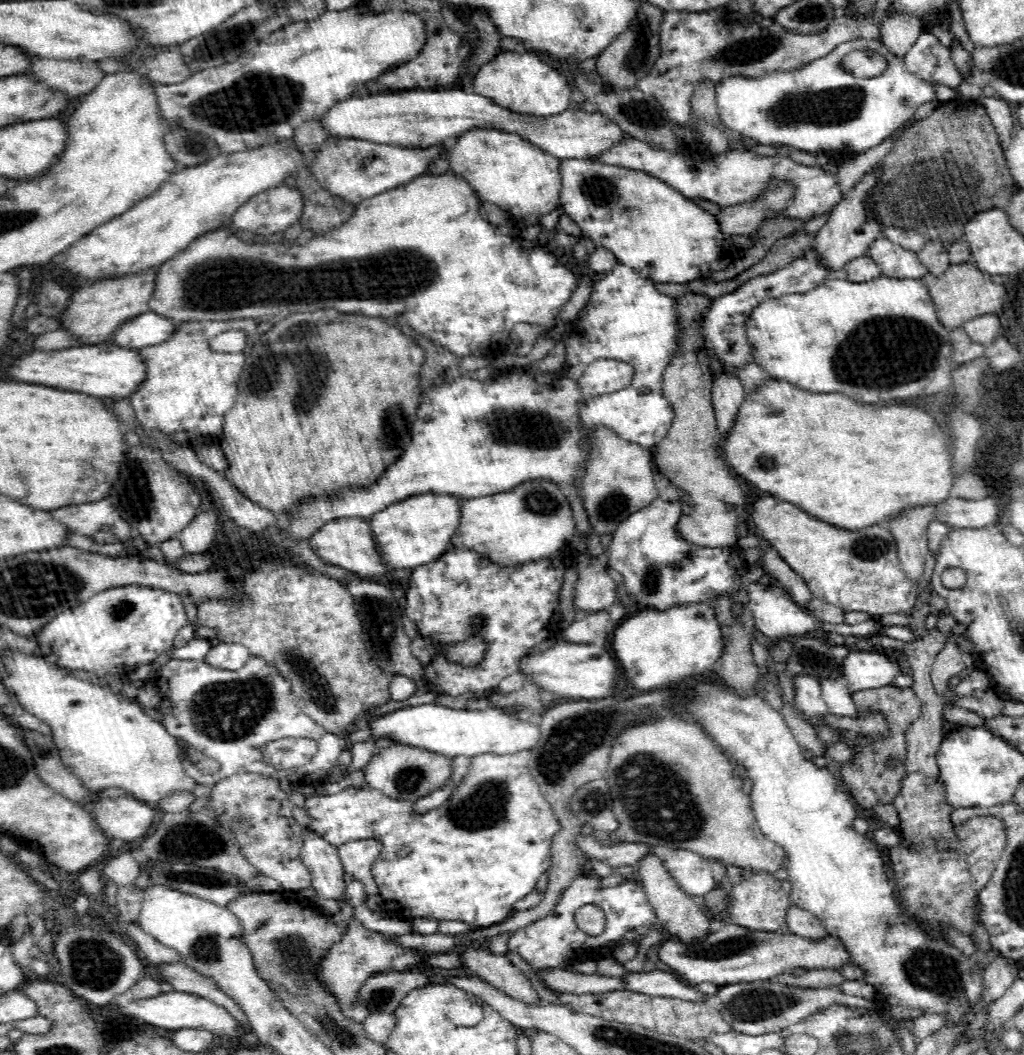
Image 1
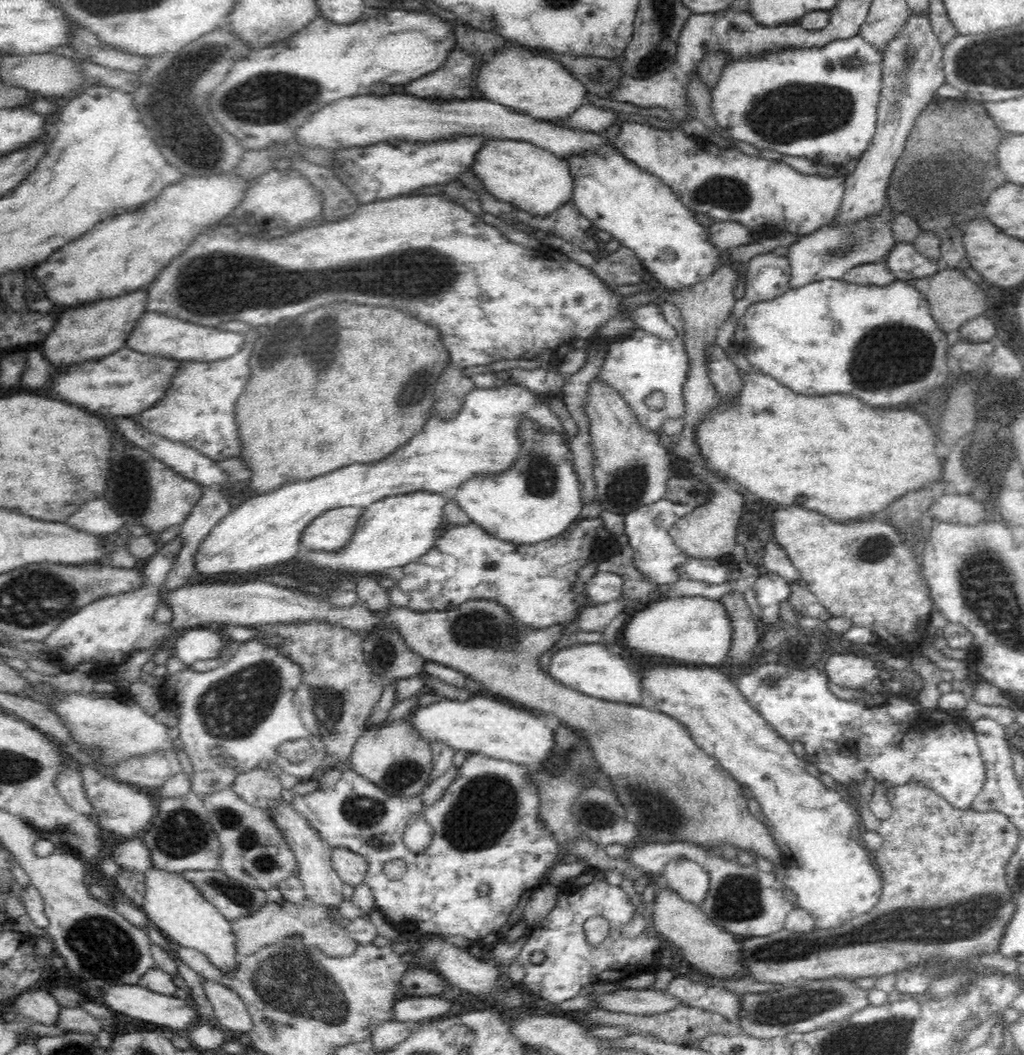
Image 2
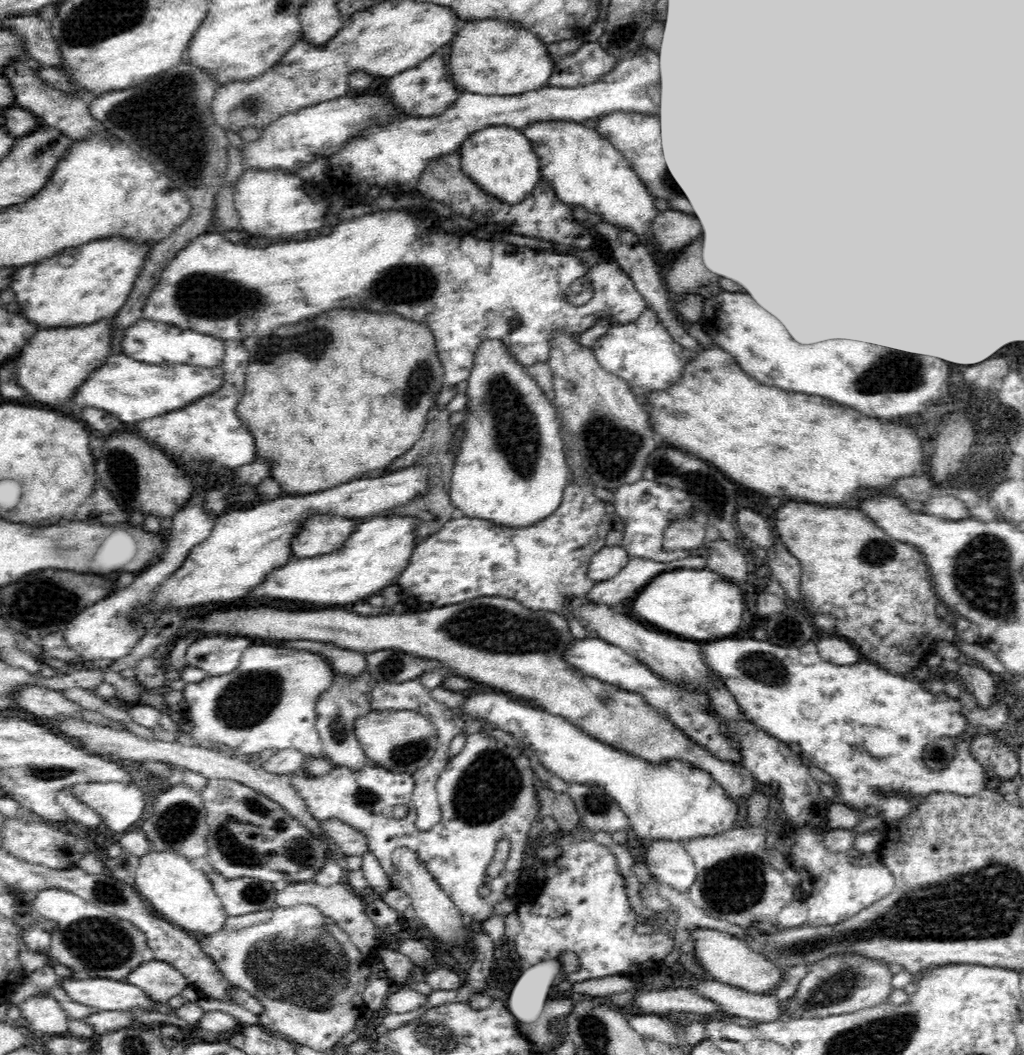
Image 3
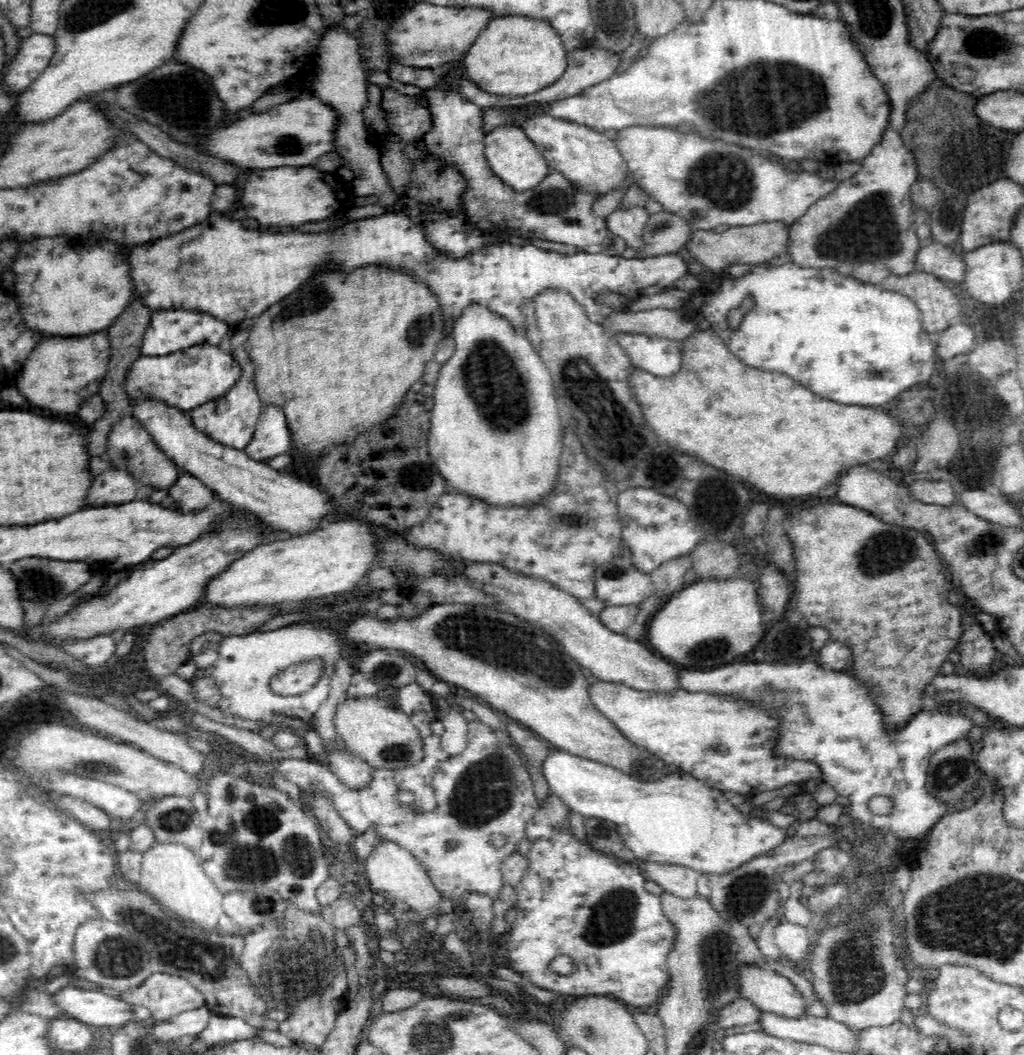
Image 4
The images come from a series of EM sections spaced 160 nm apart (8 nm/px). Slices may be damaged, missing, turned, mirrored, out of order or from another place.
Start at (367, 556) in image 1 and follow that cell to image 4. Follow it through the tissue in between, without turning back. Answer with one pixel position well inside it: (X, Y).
(292, 506)

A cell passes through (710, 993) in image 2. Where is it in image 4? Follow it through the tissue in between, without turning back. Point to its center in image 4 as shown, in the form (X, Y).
(809, 1030)

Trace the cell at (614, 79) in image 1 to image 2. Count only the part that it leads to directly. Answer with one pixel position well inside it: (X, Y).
(660, 17)

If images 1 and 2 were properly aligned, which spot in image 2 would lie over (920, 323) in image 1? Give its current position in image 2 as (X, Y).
(922, 322)

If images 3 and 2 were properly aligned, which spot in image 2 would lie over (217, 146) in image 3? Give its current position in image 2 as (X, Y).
(229, 134)

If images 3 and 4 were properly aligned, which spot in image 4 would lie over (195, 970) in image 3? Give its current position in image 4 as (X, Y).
(200, 983)

